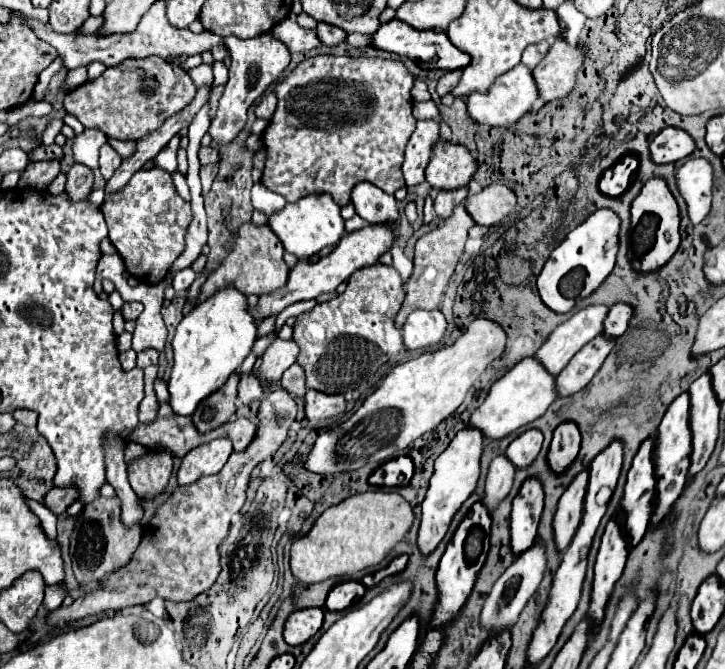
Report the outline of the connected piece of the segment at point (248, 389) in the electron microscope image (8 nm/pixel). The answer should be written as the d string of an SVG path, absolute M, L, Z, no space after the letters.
M242 374L240 386L238 386L238 400L242 404L252 404L254 400L260 400L264 396L264 390L260 386L260 382L254 376Z

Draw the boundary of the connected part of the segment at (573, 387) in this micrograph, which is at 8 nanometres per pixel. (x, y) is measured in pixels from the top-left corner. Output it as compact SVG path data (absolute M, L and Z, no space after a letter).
M598 334L594 340L590 340L558 374L556 386L560 390L560 396L572 396L574 392L582 390L590 382L590 378L600 370L614 346L616 338L610 338L606 334Z

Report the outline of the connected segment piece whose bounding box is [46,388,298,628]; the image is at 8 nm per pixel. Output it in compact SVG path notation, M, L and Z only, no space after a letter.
M278 388L274 392L270 392L262 404L260 404L260 410L258 410L258 432L256 432L256 442L252 442L252 446L248 448L248 452L240 454L240 452L232 452L232 456L228 458L228 462L224 464L224 468L216 474L216 476L204 476L200 478L200 482L194 482L192 486L186 486L184 492L182 488L178 488L156 512L156 516L152 518L152 522L144 528L144 534L142 534L142 542L140 546L136 548L132 560L128 562L128 566L120 568L116 572L116 576L106 576L100 586L94 590L94 592L88 592L84 598L78 598L74 600L72 604L68 606L60 606L52 612L48 612L46 616L46 624L50 628L56 628L60 624L60 620L64 622L72 622L72 620L78 620L78 618L84 618L84 616L90 616L90 614L102 614L102 612L108 612L108 610L122 610L126 606L134 606L134 604L148 604L152 598L160 596L160 598L166 598L166 600L174 600L174 602L186 602L186 600L192 600L196 598L200 592L208 590L218 574L220 574L220 554L218 554L218 546L222 542L222 538L226 536L228 532L228 526L230 526L230 518L232 514L240 512L244 500L246 500L246 488L248 488L248 480L250 480L250 474L252 470L264 462L266 458L272 458L272 454L280 448L280 444L286 440L286 434L288 434L288 428L290 424L296 420L296 412L298 412L298 406L294 402L294 398L284 390L284 388Z

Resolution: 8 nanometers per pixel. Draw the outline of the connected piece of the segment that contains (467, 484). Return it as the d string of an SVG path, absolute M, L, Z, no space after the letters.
M466 426L452 438L448 448L438 456L434 464L434 474L430 478L430 486L426 498L422 502L422 524L418 532L418 546L422 554L430 554L438 542L444 538L452 516L466 502L466 498L474 492L480 476L480 456L484 452L484 434L478 428Z

